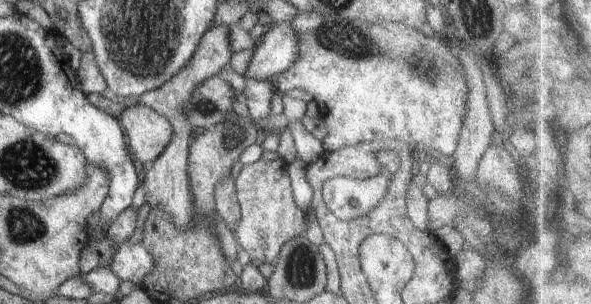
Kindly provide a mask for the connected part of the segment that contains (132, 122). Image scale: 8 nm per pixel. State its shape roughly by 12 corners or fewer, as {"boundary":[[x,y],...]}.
{"boundary":[[145,104],[118,121],[133,159],[151,165],[173,135],[169,121]]}

